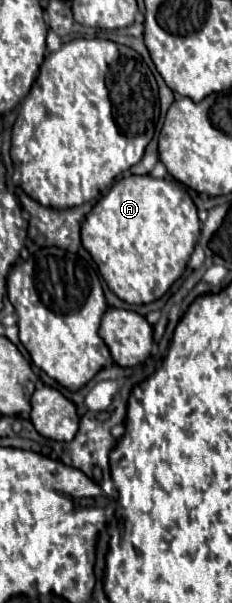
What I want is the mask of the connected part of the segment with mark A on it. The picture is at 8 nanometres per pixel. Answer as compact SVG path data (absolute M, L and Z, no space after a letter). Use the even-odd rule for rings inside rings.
M128 176L92 208L81 226L82 246L98 264L108 288L128 304L162 298L182 276L200 236L196 206L176 182Z

